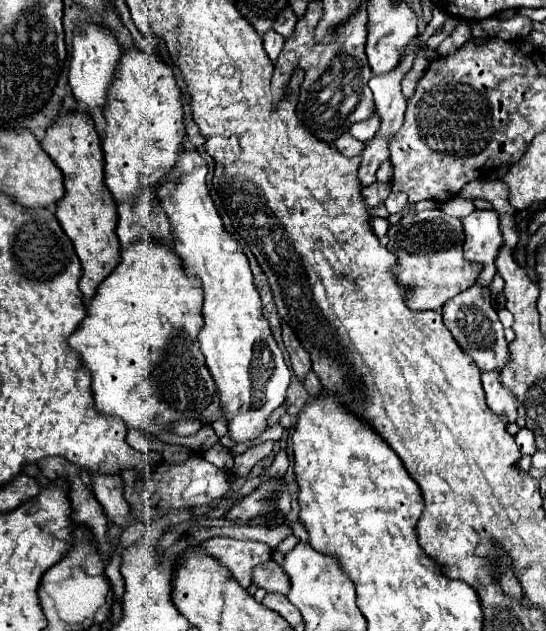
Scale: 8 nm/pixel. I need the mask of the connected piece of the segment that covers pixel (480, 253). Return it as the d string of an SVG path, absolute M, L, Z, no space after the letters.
M474 210L470 216L462 218L464 224L464 258L482 264L482 272L476 280L480 286L490 286L496 274L496 254L502 246L502 234L498 226L496 210Z

